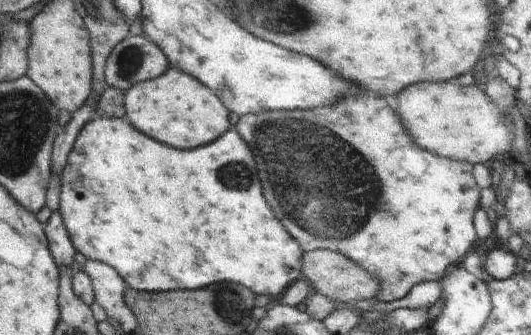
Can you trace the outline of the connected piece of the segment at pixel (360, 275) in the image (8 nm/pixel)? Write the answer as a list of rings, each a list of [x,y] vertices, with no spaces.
[[[312,250],[303,255],[303,276],[311,283],[313,291],[320,292],[339,305],[351,305],[353,301],[367,300],[373,302],[378,293],[378,281],[370,277],[360,265],[348,257],[330,250]]]

